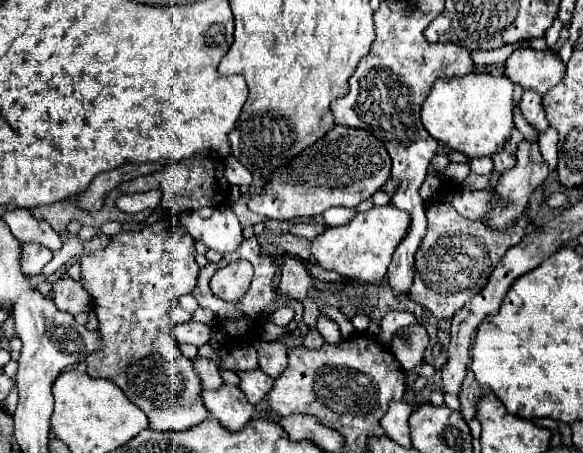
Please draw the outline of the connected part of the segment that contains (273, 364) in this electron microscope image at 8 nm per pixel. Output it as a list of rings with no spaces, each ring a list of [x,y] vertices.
[[[258,341],[254,347],[258,353],[258,365],[266,375],[276,377],[288,365],[286,345],[282,341]]]

